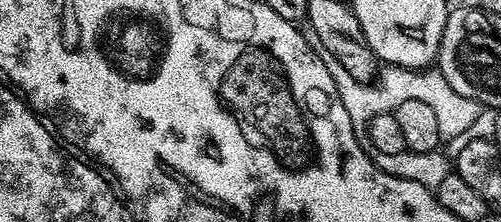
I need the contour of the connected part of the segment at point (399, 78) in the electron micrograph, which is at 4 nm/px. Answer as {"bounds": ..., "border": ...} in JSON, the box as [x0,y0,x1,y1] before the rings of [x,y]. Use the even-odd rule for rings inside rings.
{"bounds":[330,63,483,141],"border":[[[339,63],[330,65],[330,72],[336,82],[338,95],[344,104],[344,109],[350,115],[356,127],[368,125],[375,117],[383,113],[394,113],[405,102],[426,102],[434,109],[439,121],[439,132],[444,141],[453,137],[462,137],[479,116],[483,106],[477,100],[465,98],[459,94],[445,78],[440,69],[429,68],[425,71],[384,65],[379,71],[375,81],[366,82],[356,80],[351,72]]]}

